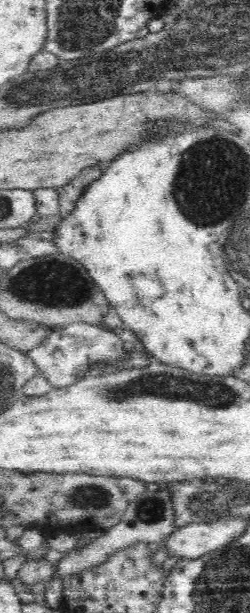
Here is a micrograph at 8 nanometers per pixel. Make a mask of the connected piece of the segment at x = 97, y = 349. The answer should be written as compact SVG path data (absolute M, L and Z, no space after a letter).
M72 323L50 330L50 338L44 342L44 346L34 348L29 357L50 387L62 391L92 378L93 369L96 369L94 373L101 369L110 371L107 374L129 370L127 362L131 362L131 354L124 350L125 336L115 334L105 325Z

